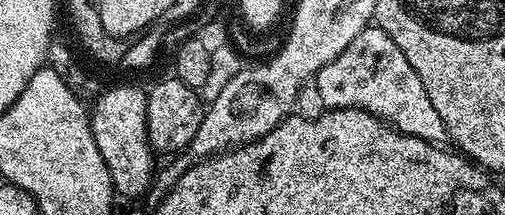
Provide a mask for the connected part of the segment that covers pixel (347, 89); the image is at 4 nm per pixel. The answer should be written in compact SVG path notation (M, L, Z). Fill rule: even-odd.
M379 27L364 28L343 54L321 68L315 77L316 84L326 109L361 108L408 136L418 136L433 144L446 139L443 118L439 118L431 98L427 98L423 78L415 74L403 50Z

